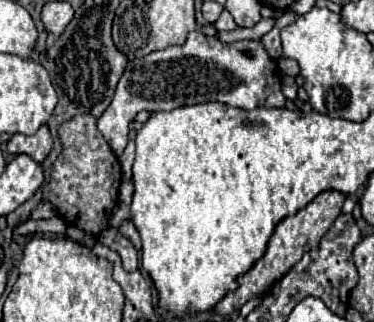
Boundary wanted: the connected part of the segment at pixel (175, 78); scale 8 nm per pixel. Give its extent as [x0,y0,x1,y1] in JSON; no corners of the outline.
[98,30,286,156]

